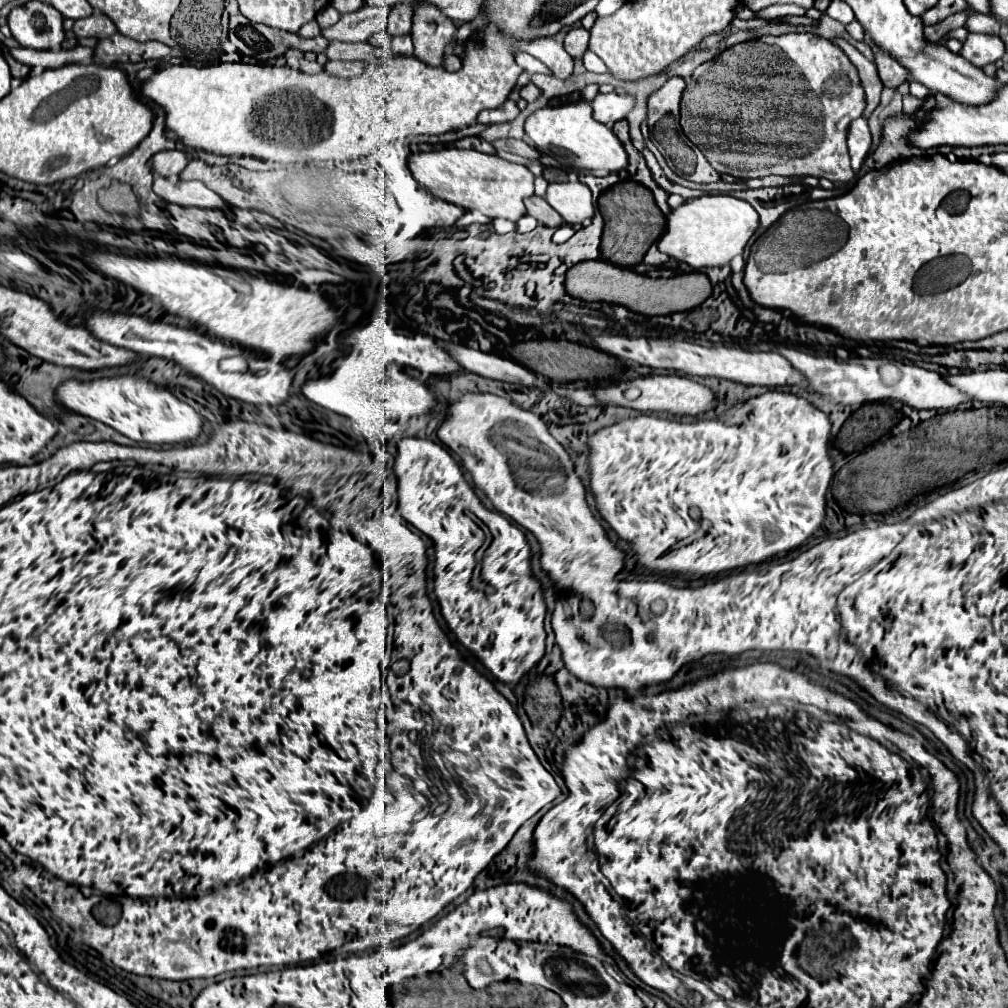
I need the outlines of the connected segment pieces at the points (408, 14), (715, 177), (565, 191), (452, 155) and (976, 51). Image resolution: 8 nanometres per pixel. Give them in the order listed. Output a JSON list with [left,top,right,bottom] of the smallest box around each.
[[387,4,413,36],[685,140,721,184],[545,182,595,226],[409,148,533,222],[961,34,1005,68]]

